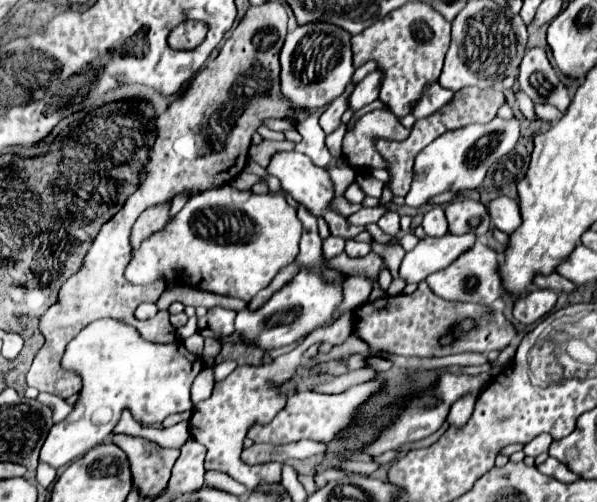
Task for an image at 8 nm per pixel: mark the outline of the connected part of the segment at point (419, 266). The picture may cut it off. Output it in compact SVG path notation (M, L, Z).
M445 234L441 238L421 238L419 244L409 250L401 262L401 276L407 282L421 282L429 274L447 268L461 254L471 250L475 244L475 234Z

